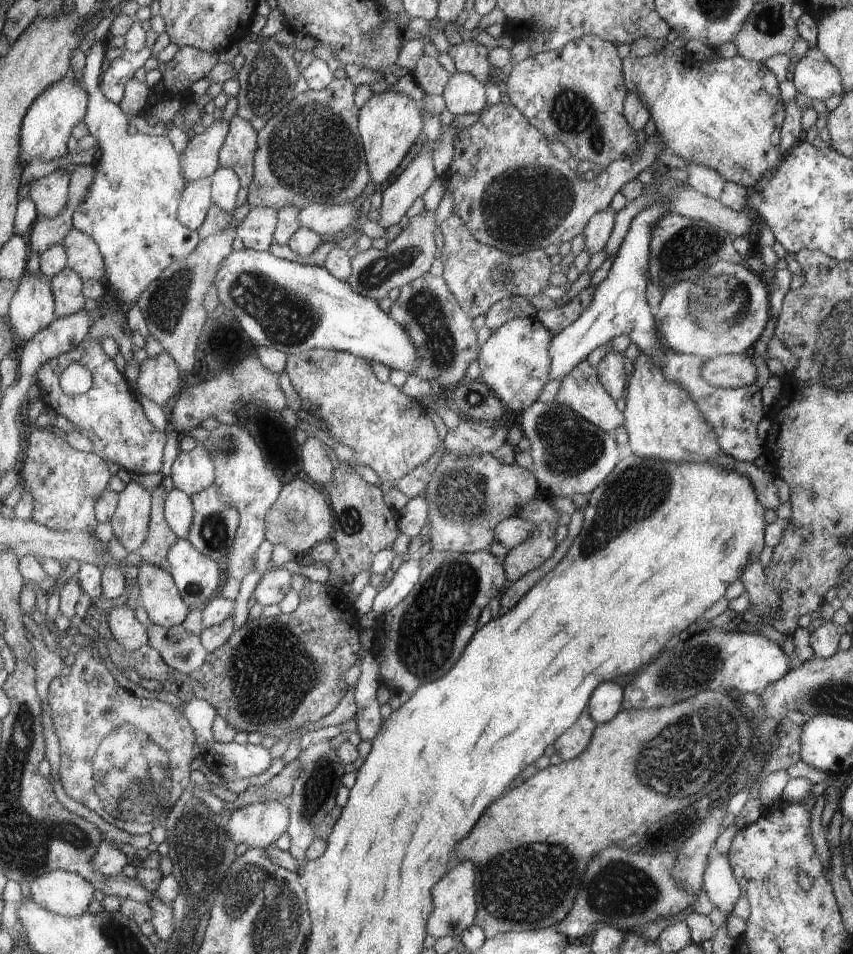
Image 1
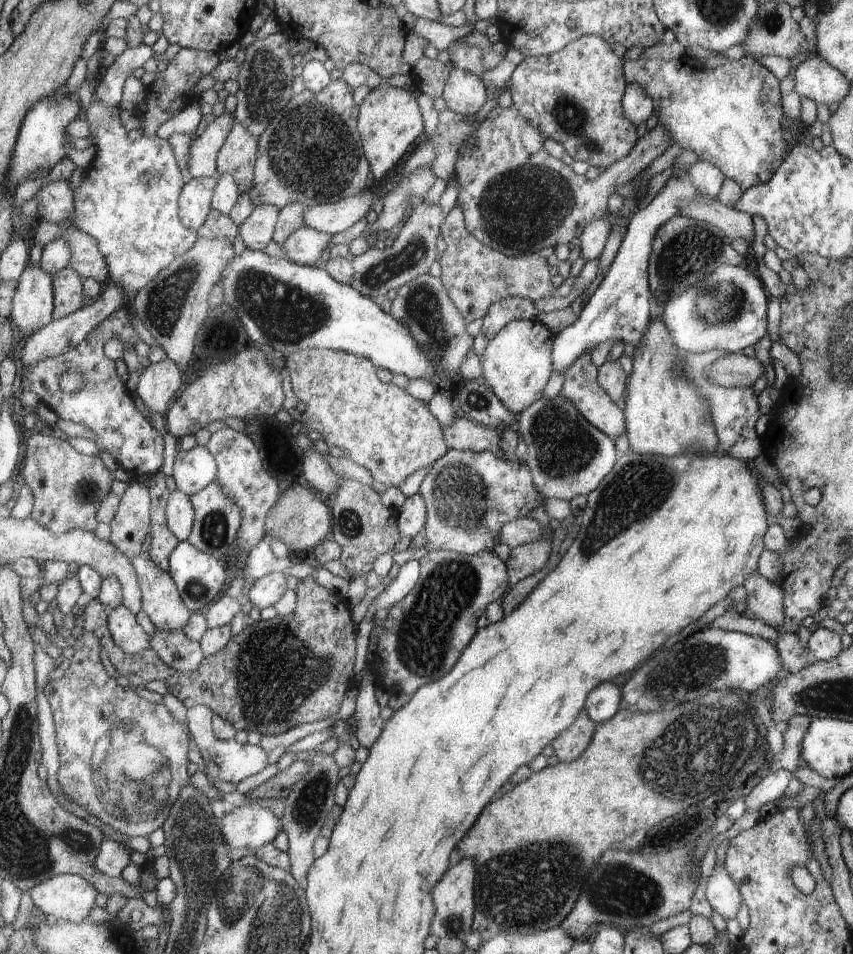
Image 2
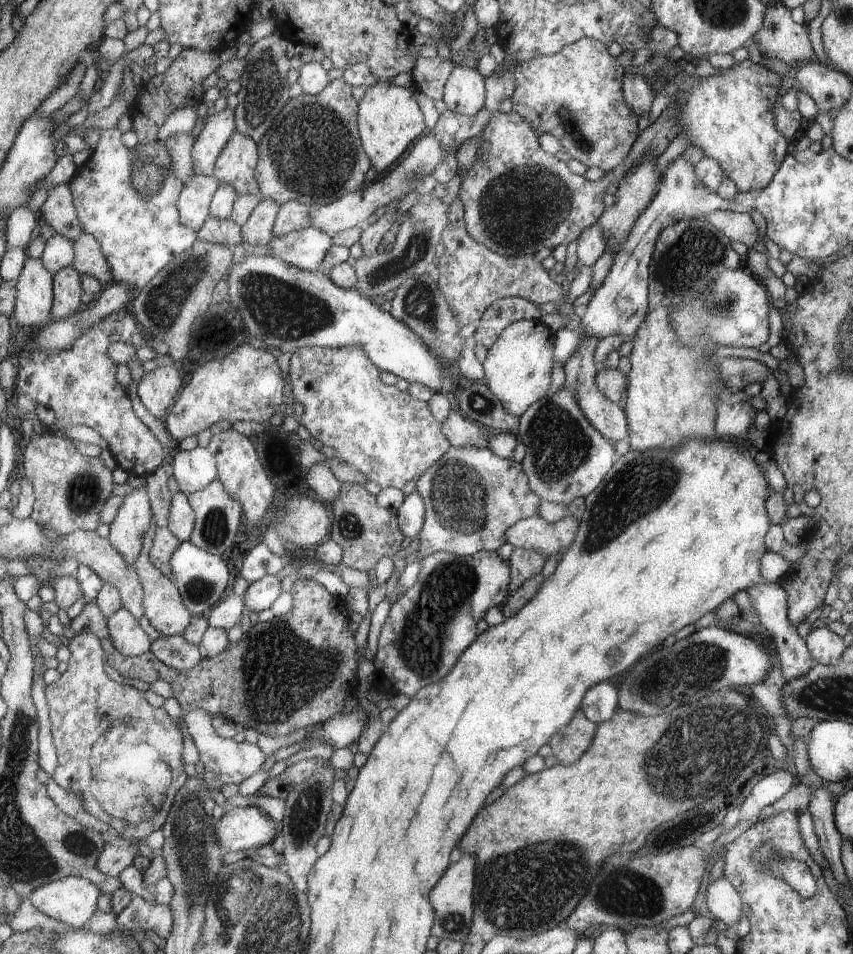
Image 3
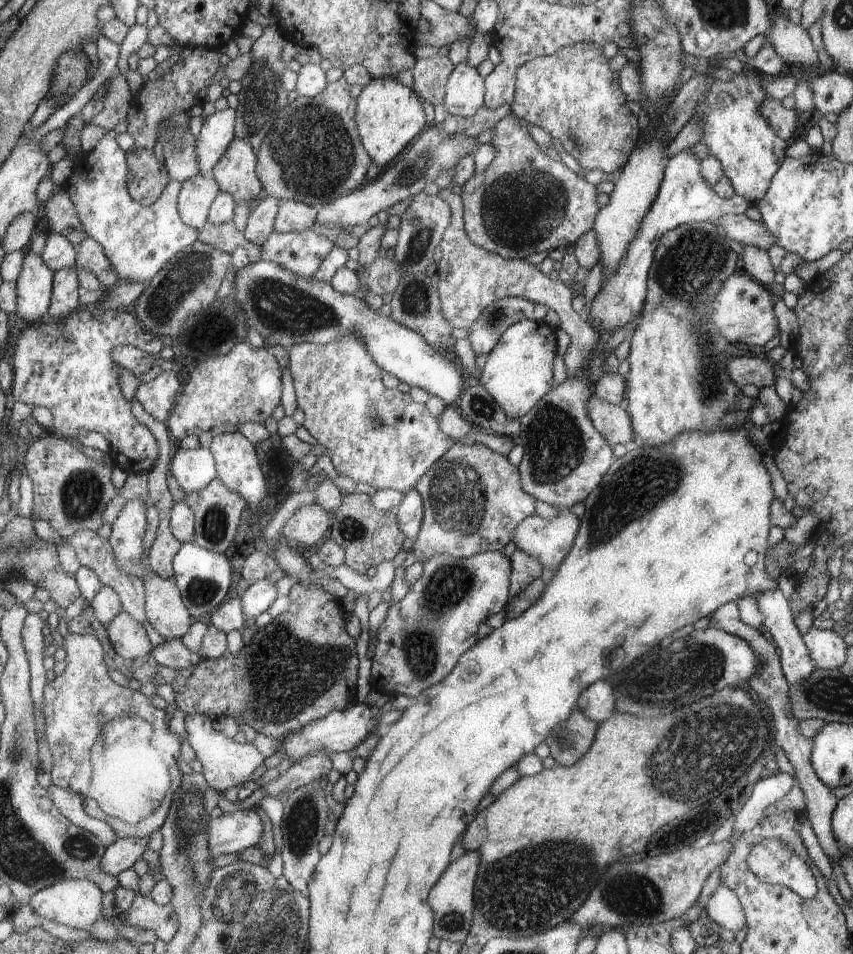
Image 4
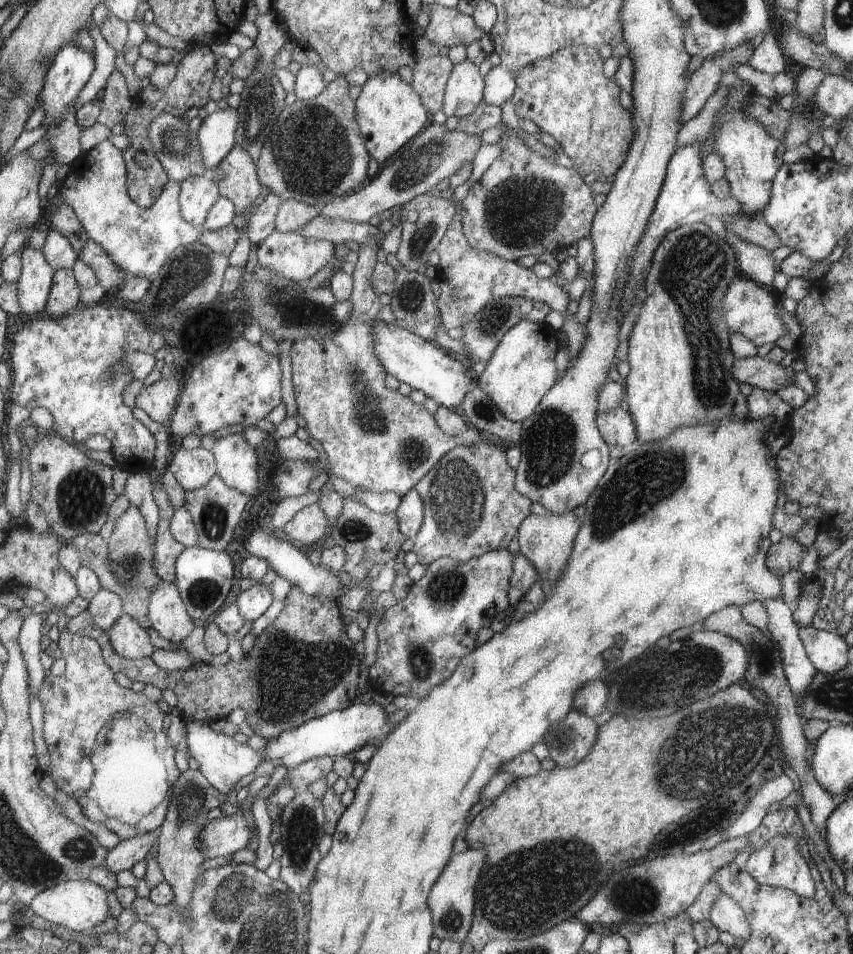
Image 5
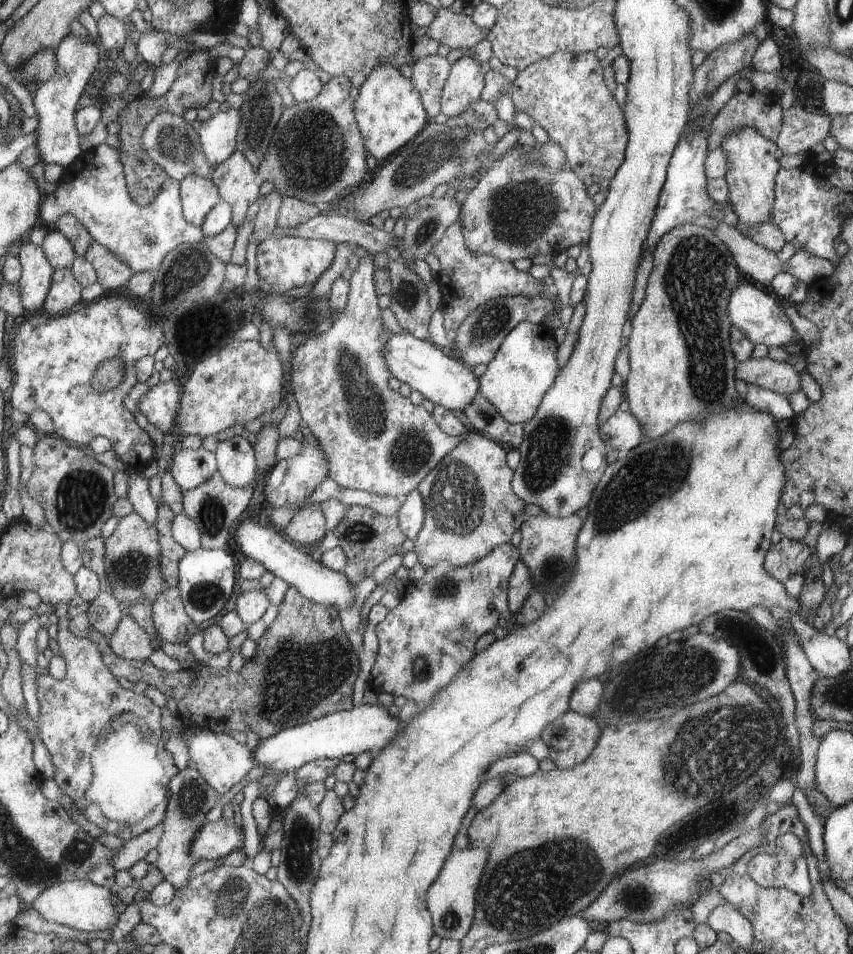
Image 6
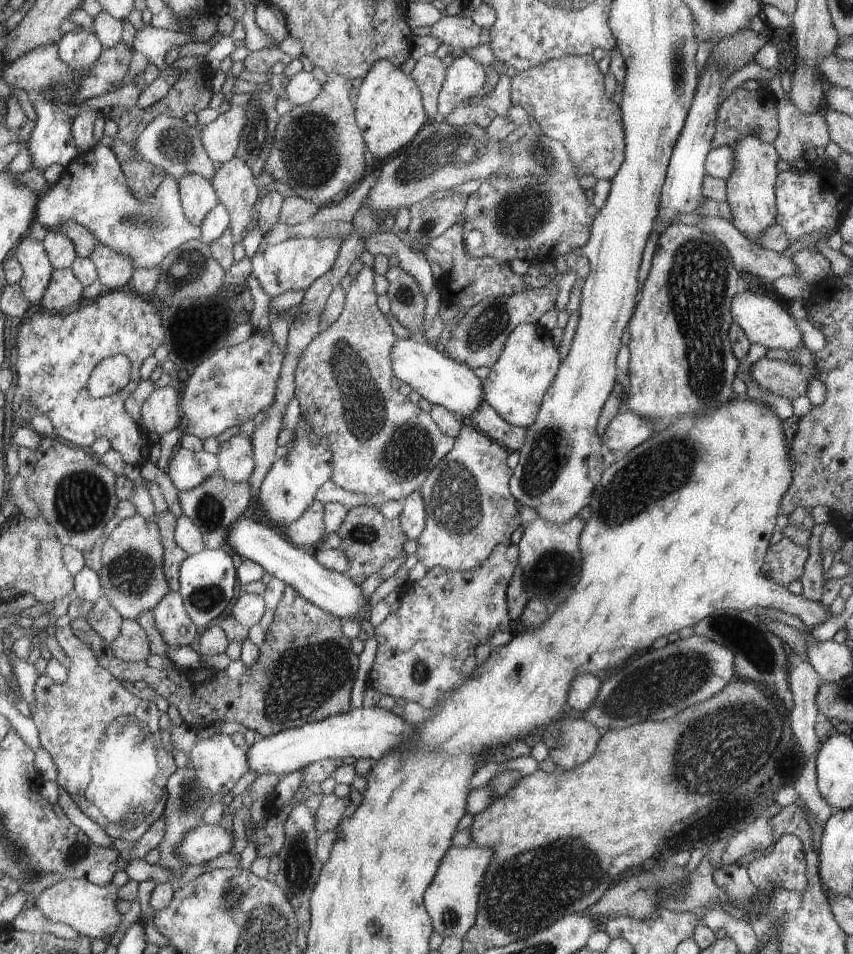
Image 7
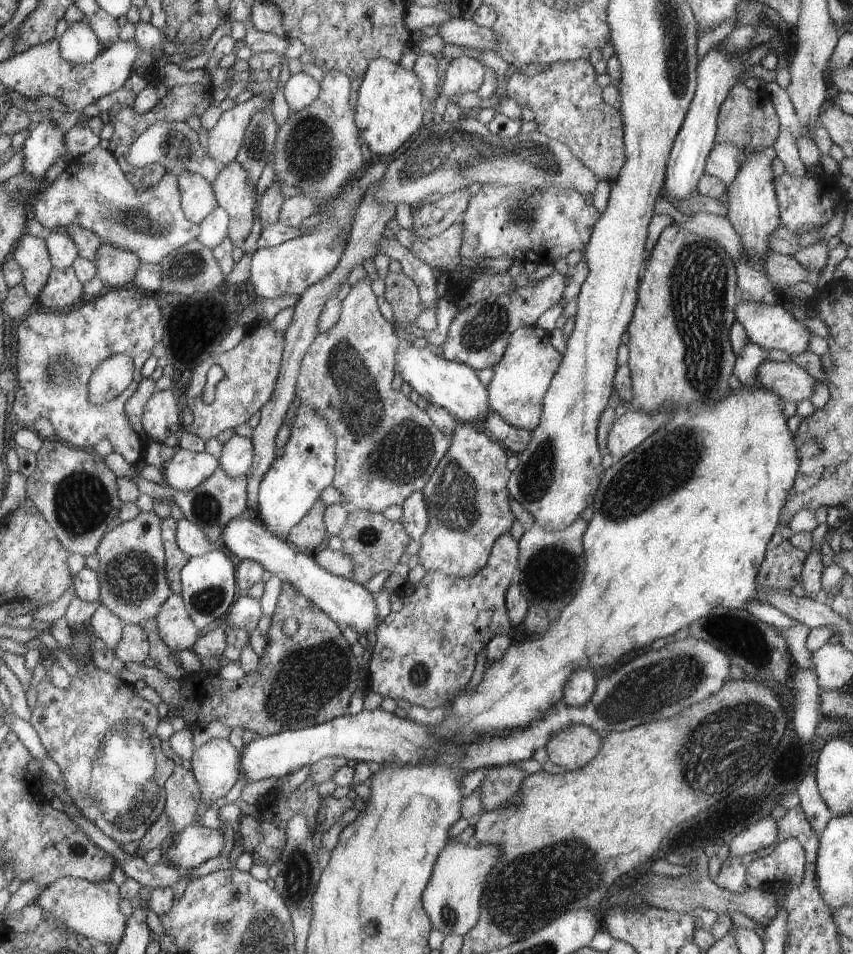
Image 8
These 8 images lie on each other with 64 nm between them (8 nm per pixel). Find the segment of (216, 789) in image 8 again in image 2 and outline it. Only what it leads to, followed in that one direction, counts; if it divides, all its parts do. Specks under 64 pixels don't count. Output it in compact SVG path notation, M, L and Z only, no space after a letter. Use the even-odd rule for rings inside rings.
M193 701L187 710L186 724L192 732L194 742L200 750L200 754L204 760L205 774L210 784L214 782L235 782L238 784L249 776L259 773L268 766L268 753L266 753L259 745L250 743L241 744L235 739L221 740L214 735L212 731L212 712L207 706L198 704Z

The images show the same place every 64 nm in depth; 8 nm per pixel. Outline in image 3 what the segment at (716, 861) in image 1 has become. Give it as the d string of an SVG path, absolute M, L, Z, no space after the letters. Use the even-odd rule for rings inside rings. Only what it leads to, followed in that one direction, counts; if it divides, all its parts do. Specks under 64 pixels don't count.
M723 876L708 885L707 905L716 920L722 920L728 926L740 922L743 912L742 899L738 891Z

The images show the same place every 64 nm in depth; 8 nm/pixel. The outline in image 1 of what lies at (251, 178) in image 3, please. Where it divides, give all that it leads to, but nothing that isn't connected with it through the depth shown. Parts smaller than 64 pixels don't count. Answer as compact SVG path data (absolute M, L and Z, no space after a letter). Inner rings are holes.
M232 117L229 120L229 134L224 139L222 148L219 150L217 167L226 167L232 169L239 178L242 188L250 188L253 179L253 164L255 161L255 152L257 149L257 132L244 119Z

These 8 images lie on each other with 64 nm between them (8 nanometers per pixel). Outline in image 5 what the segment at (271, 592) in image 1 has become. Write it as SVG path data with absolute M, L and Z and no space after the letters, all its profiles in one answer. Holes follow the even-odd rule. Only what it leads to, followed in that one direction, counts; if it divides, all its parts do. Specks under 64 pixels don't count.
M258 582L248 590L242 590L235 603L240 616L248 622L254 622L265 614L274 601L270 587Z

